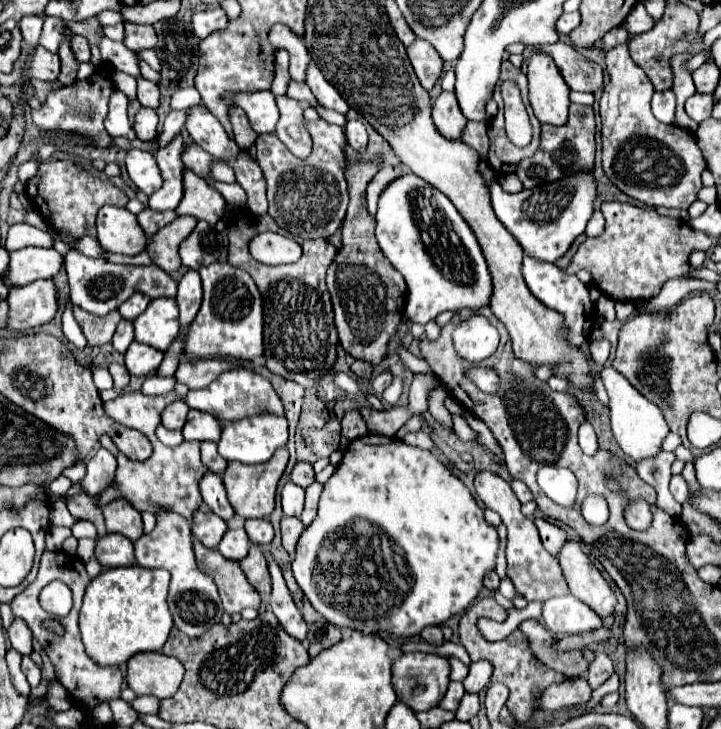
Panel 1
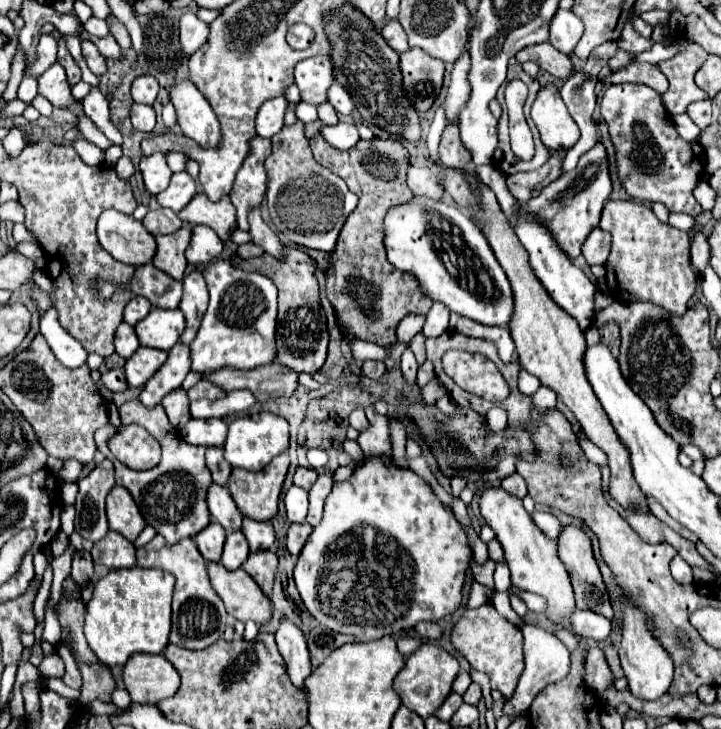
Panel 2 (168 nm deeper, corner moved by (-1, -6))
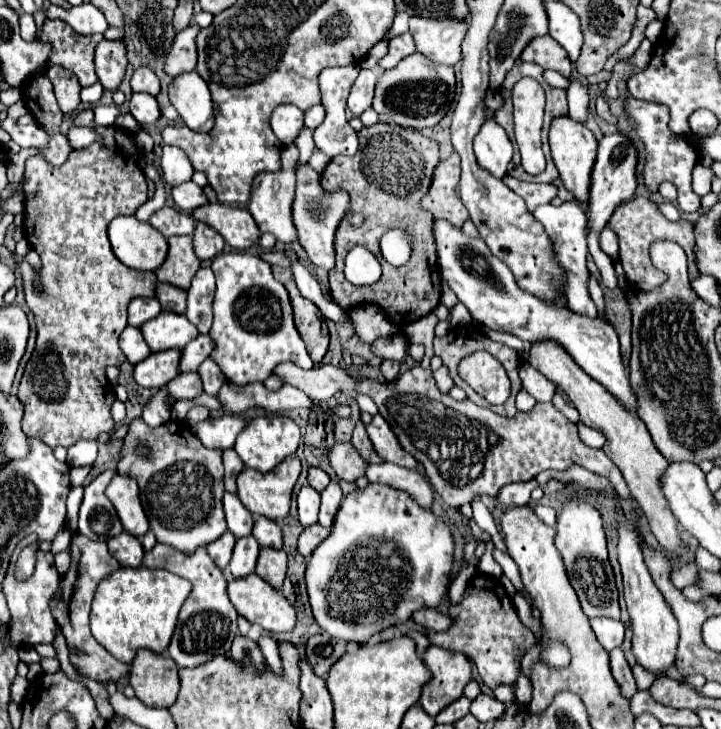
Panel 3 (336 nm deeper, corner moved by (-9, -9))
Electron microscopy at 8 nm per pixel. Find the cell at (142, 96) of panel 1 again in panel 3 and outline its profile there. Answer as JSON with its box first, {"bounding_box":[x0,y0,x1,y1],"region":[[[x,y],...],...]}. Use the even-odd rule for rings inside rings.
{"bounding_box":[130,67,160,95],"region":[[[140,67],[134,71],[132,79],[130,79],[130,87],[132,91],[144,91],[150,95],[158,95],[160,91],[160,81],[156,77],[156,73],[148,67]]]}

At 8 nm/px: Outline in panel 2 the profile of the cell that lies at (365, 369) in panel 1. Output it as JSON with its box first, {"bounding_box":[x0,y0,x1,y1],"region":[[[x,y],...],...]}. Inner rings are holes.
{"bounding_box":[362,360,386,380],"region":[[[366,360],[366,362],[362,362],[362,374],[364,374],[366,378],[378,380],[384,372],[386,372],[386,364],[384,364],[384,362],[376,362],[376,360]]]}

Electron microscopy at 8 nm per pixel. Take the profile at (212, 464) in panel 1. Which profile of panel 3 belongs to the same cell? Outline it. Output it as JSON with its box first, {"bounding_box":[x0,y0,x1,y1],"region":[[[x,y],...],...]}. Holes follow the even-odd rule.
{"bounding_box":[224,449,244,493],"region":[[[234,449],[224,451],[224,467],[226,467],[226,477],[224,477],[226,491],[236,493],[236,477],[244,469],[244,463],[240,461],[240,457],[238,457],[238,453]]]}

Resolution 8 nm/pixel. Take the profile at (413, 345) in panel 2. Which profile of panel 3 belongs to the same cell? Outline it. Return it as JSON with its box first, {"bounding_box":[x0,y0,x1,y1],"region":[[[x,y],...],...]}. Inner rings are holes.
{"bounding_box":[274,313,630,507],"region":[[[428,313],[420,321],[404,327],[410,333],[412,343],[426,347],[424,359],[402,373],[392,383],[380,383],[376,379],[356,379],[336,365],[314,365],[312,369],[300,369],[292,363],[280,363],[274,373],[286,383],[302,389],[312,401],[326,401],[342,391],[356,391],[370,395],[378,405],[380,415],[396,433],[404,451],[408,451],[422,467],[430,485],[440,493],[442,501],[450,507],[472,503],[476,495],[496,495],[506,483],[530,481],[540,471],[556,469],[564,471],[572,463],[586,467],[588,471],[606,477],[618,495],[630,497],[620,469],[606,457],[602,449],[592,449],[578,437],[578,427],[566,419],[552,403],[536,403],[528,413],[516,413],[514,417],[502,417],[490,409],[474,405],[470,399],[454,401],[450,395],[436,387],[430,359],[434,356],[434,327],[438,317]]]}

